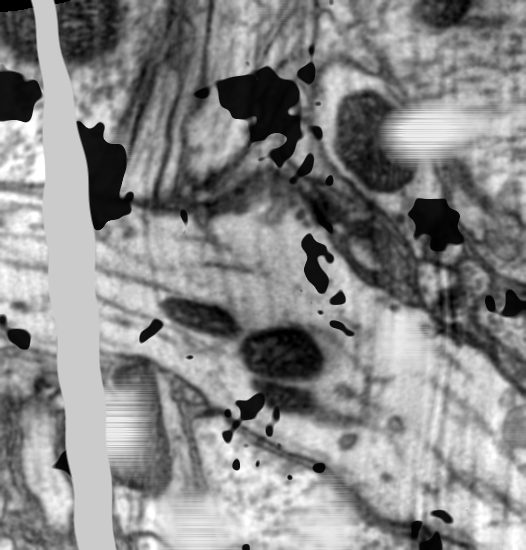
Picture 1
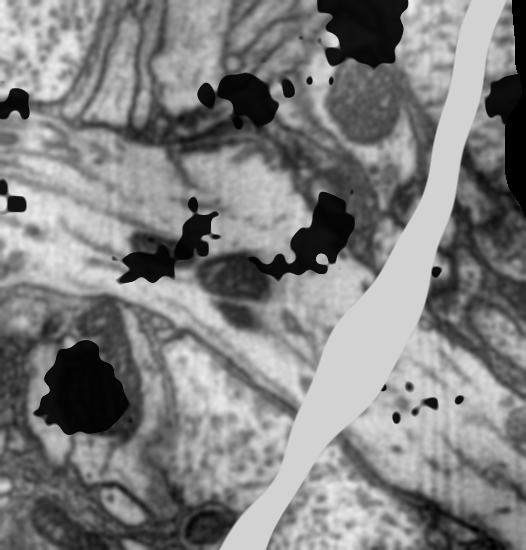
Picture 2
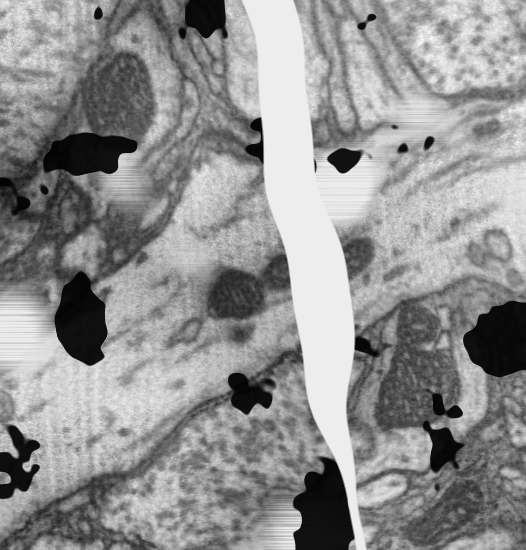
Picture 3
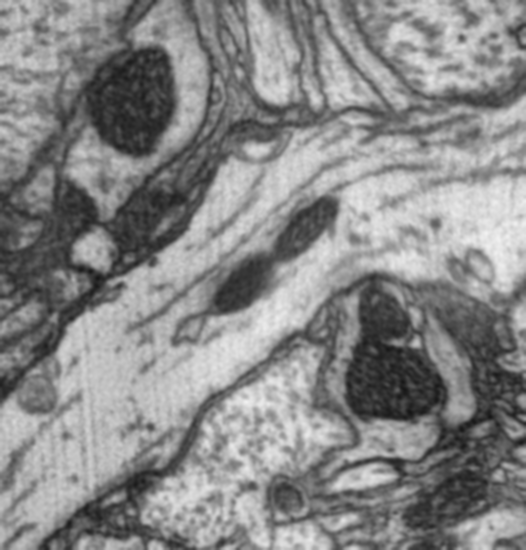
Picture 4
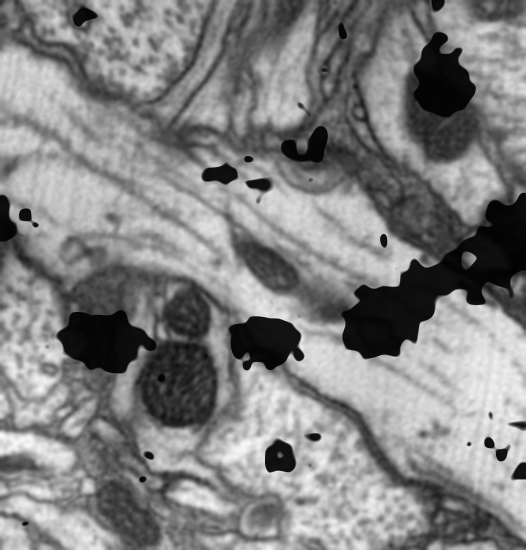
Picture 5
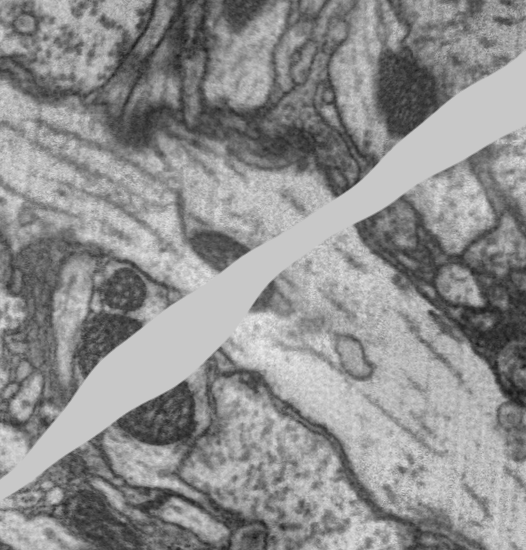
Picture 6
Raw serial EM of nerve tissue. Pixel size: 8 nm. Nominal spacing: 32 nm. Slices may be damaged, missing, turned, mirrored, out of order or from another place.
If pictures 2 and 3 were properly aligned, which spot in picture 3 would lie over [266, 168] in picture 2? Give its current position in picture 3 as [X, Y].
[198, 177]

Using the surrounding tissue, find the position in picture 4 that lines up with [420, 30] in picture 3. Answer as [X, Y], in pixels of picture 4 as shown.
[392, 27]

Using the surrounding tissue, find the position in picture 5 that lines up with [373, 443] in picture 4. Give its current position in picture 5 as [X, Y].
[186, 458]

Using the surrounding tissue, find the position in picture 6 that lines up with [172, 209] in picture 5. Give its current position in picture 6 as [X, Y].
[124, 199]

